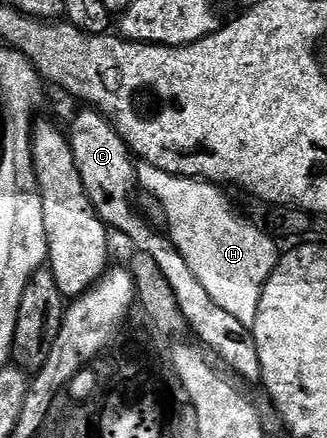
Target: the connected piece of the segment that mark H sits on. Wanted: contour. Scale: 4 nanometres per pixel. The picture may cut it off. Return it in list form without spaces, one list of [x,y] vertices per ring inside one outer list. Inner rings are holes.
[[[144,162],[136,166],[135,177],[142,190],[153,193],[165,205],[169,238],[181,257],[185,257],[189,269],[193,269],[193,277],[205,285],[209,297],[221,309],[251,328],[263,287],[277,262],[276,240],[262,226],[254,227],[249,220],[242,219],[214,182],[170,175]]]

